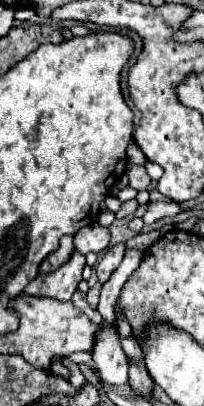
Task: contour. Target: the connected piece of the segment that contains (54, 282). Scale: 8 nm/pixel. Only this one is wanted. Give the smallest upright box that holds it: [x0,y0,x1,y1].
[25,252,85,300]

